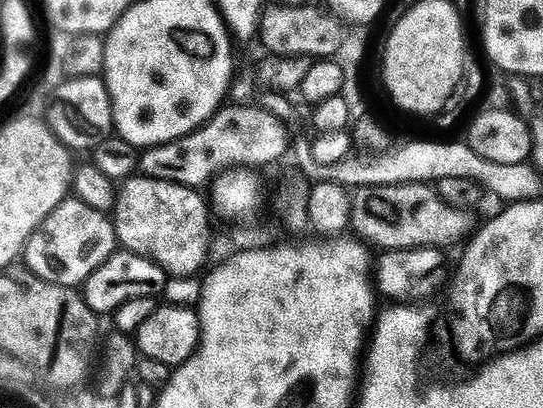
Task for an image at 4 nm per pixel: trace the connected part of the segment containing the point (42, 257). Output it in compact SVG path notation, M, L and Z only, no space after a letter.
M67 199L41 224L40 229L31 235L31 239L25 244L23 261L26 261L27 269L41 280L66 287L81 287L84 286L85 280L106 259L118 252L118 249L117 230L112 220L106 214L95 211L95 207L87 207L87 203L82 201Z

